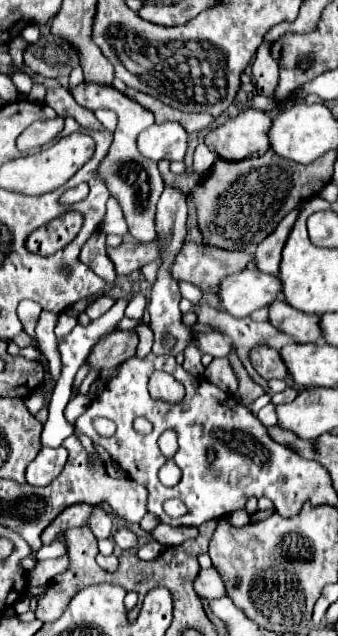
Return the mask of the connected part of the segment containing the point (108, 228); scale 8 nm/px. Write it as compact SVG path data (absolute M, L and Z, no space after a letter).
M110 199L106 203L106 215L102 219L100 229L104 233L116 233L116 235L126 235L128 233L126 221L122 217L122 209L120 209L120 205L116 205L116 199Z

